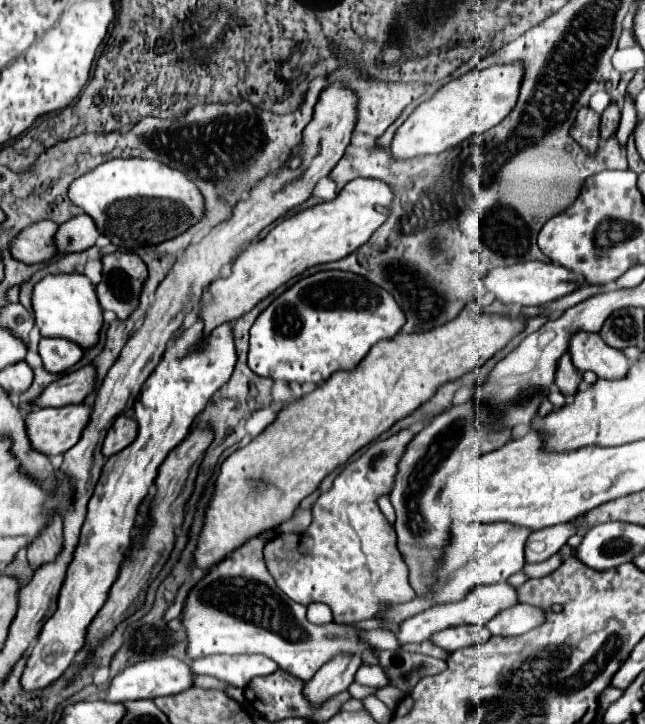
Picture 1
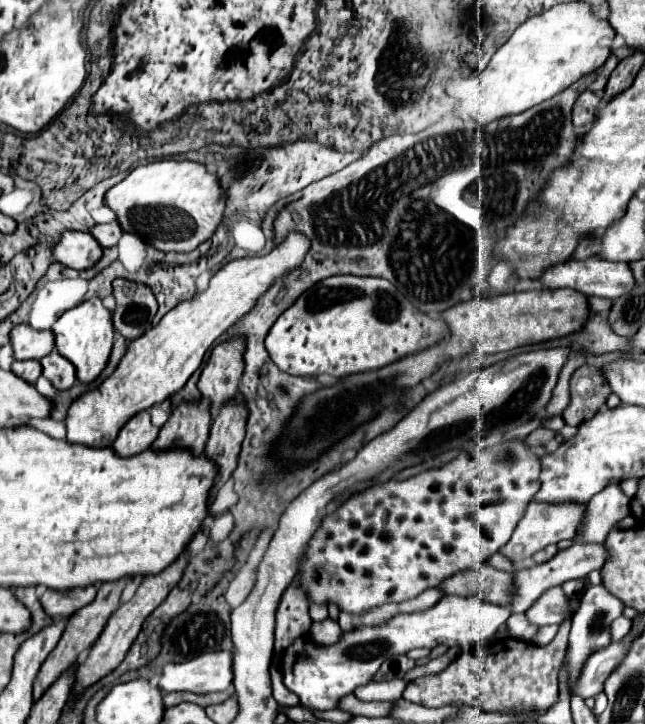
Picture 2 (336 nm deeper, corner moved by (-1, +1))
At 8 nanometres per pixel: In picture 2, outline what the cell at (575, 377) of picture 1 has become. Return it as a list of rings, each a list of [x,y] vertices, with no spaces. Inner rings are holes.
[[[585,364],[575,370],[571,378],[571,404],[563,412],[563,420],[569,426],[579,426],[581,422],[589,420],[611,396],[609,384],[601,370]]]

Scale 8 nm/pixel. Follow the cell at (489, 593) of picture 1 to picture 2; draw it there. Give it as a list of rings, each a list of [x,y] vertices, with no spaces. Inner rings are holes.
[[[573,542],[573,546],[569,546],[567,550],[559,550],[557,556],[553,556],[551,560],[543,562],[543,564],[533,564],[529,568],[519,568],[515,572],[515,586],[517,592],[513,594],[513,602],[511,602],[511,612],[513,614],[521,614],[525,610],[529,610],[533,606],[533,602],[551,586],[559,586],[567,580],[573,578],[585,578],[589,572],[593,570],[601,570],[603,564],[609,560],[609,552],[605,548],[605,544],[587,544],[587,542]]]

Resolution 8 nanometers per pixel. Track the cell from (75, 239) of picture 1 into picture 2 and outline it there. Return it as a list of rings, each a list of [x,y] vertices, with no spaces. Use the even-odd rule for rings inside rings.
[[[111,222],[111,224],[97,224],[91,234],[97,238],[97,242],[101,242],[103,248],[111,248],[119,242],[119,238],[123,236],[123,230],[121,226],[117,226],[117,222]]]

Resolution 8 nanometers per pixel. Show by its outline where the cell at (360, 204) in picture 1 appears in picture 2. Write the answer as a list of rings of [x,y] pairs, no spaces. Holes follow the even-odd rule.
[[[291,232],[287,240],[267,256],[247,256],[225,264],[211,278],[209,288],[203,294],[177,304],[157,326],[133,340],[119,368],[99,388],[85,392],[71,404],[65,420],[67,442],[99,448],[111,446],[131,416],[163,402],[181,390],[191,374],[201,366],[211,344],[243,314],[247,314],[255,300],[279,276],[297,268],[307,254],[305,250],[309,250],[309,240],[299,232]]]

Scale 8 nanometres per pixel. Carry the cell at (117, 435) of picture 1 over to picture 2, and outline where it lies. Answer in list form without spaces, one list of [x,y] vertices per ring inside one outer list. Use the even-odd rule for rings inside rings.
[[[149,412],[135,414],[119,432],[117,440],[113,442],[113,450],[119,456],[135,456],[151,448],[159,434],[159,428],[151,422]]]

